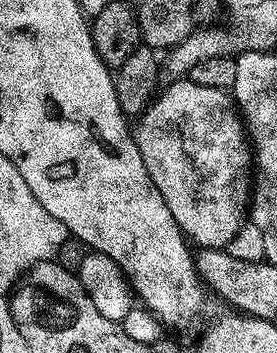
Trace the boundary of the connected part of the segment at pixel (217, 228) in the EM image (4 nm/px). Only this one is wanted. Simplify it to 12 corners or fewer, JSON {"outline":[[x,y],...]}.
{"outline":[[179,77],[133,127],[173,221],[225,249],[253,148],[221,89]]}

